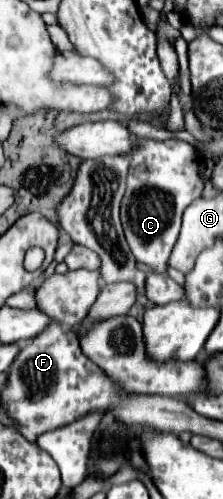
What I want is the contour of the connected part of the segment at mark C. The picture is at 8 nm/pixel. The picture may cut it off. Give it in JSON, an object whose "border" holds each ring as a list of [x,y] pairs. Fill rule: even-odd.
{"border":[[[140,140],[130,158],[120,220],[134,258],[154,274],[168,270],[168,256],[180,234],[182,212],[204,190],[204,182],[198,176],[198,162],[200,154],[184,140]]]}

